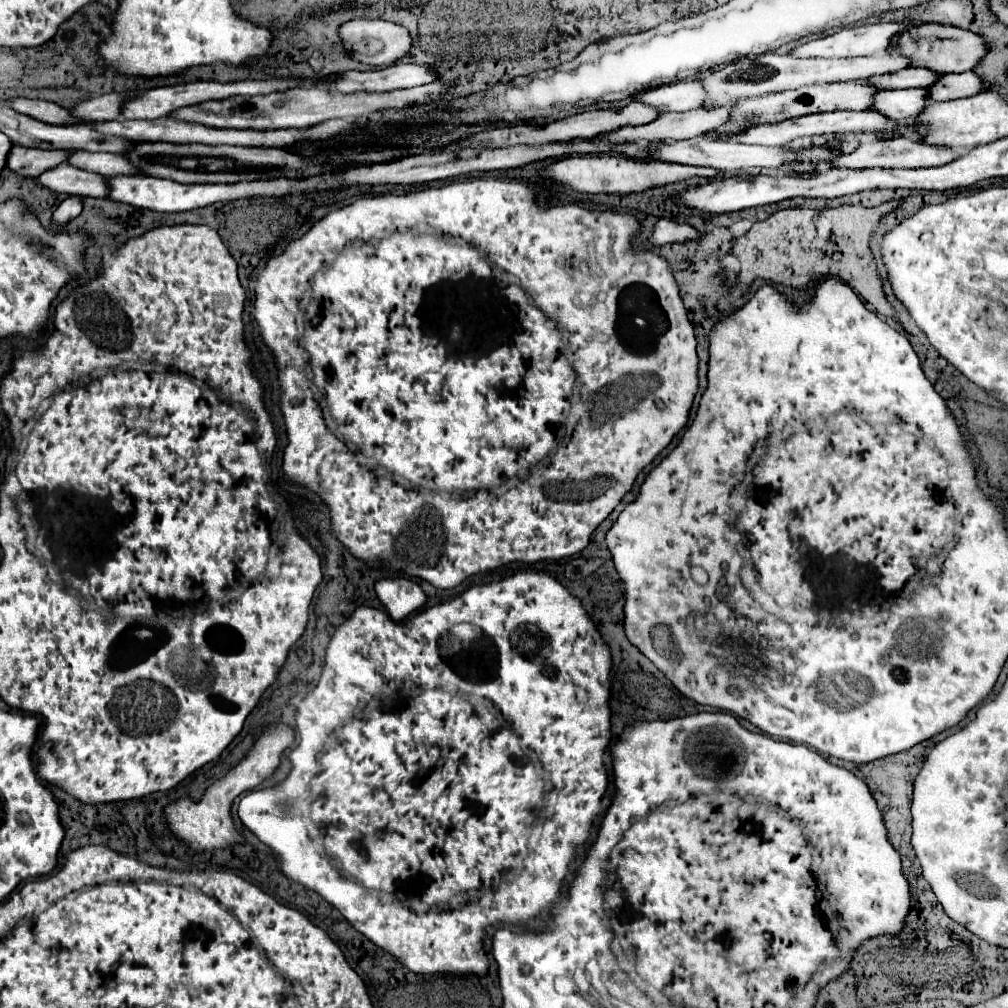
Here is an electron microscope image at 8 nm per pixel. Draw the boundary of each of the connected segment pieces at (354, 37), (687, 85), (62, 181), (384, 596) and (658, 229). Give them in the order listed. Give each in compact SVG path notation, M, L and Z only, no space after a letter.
M351 20L341 24L339 28L341 28L339 38L341 38L343 50L349 52L353 60L369 64L369 66L377 66L377 68L399 62L411 52L411 46L413 46L409 30L387 20Z
M681 80L657 86L655 90L643 90L633 100L661 112L685 112L699 110L701 102L705 102L705 94L701 94L701 86L693 86L693 80Z
M61 164L53 170L47 170L45 174L39 176L39 184L65 194L95 196L95 198L109 196L109 184L105 176L75 168L73 164Z
M407 578L379 580L375 584L375 592L393 622L405 620L409 614L413 614L427 602L427 596L421 586Z
M661 218L657 224L655 224L655 230L653 230L653 236L651 236L651 244L657 244L657 246L663 246L663 244L669 244L669 242L697 242L701 238L701 232L697 228L693 228L691 224L681 224L681 222L673 222L673 220L667 220L667 218Z

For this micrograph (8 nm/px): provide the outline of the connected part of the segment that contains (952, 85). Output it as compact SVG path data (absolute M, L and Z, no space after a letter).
M973 72L945 74L945 76L939 76L931 86L927 86L929 100L933 100L933 102L969 98L983 90L985 90L985 82L979 76L975 76Z

